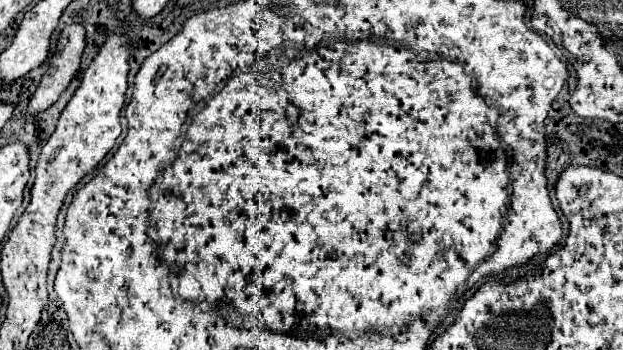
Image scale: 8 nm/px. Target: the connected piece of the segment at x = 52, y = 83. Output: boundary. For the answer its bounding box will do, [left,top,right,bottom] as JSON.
[27,21,87,115]

